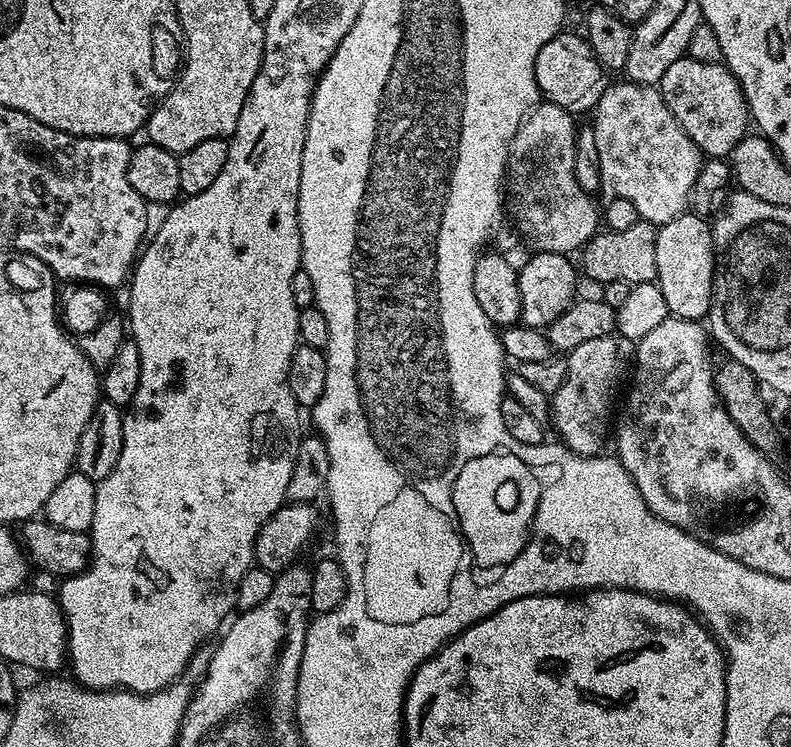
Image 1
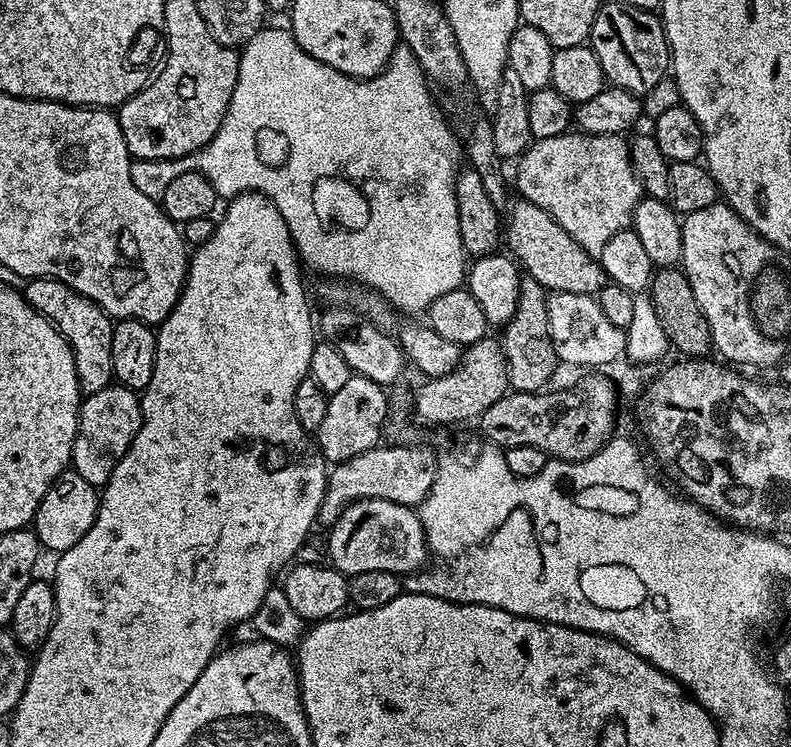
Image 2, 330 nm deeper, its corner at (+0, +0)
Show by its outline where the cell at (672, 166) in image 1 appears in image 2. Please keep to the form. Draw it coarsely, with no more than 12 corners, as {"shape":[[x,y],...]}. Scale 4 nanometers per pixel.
{"shape":[[623,135],[532,140],[514,188],[599,257],[642,198]]}

